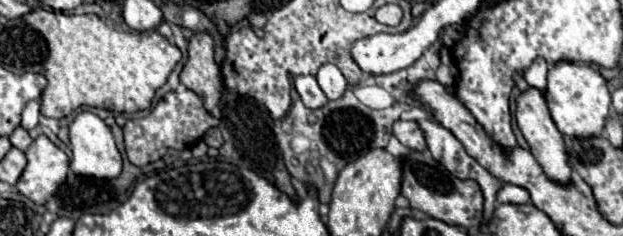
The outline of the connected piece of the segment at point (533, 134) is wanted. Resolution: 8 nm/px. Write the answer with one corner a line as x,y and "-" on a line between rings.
530,88
528,92
524,92
524,94
518,96
516,122
518,122
518,128
520,128
522,136
526,138
528,146
530,146
530,150
534,152
534,158
542,166
544,174
552,182
558,182
562,186
568,186
572,182
572,166
568,162
568,148
566,148
564,136
558,132
554,120
550,118
550,112
548,112
548,106
546,106
544,96
536,88

